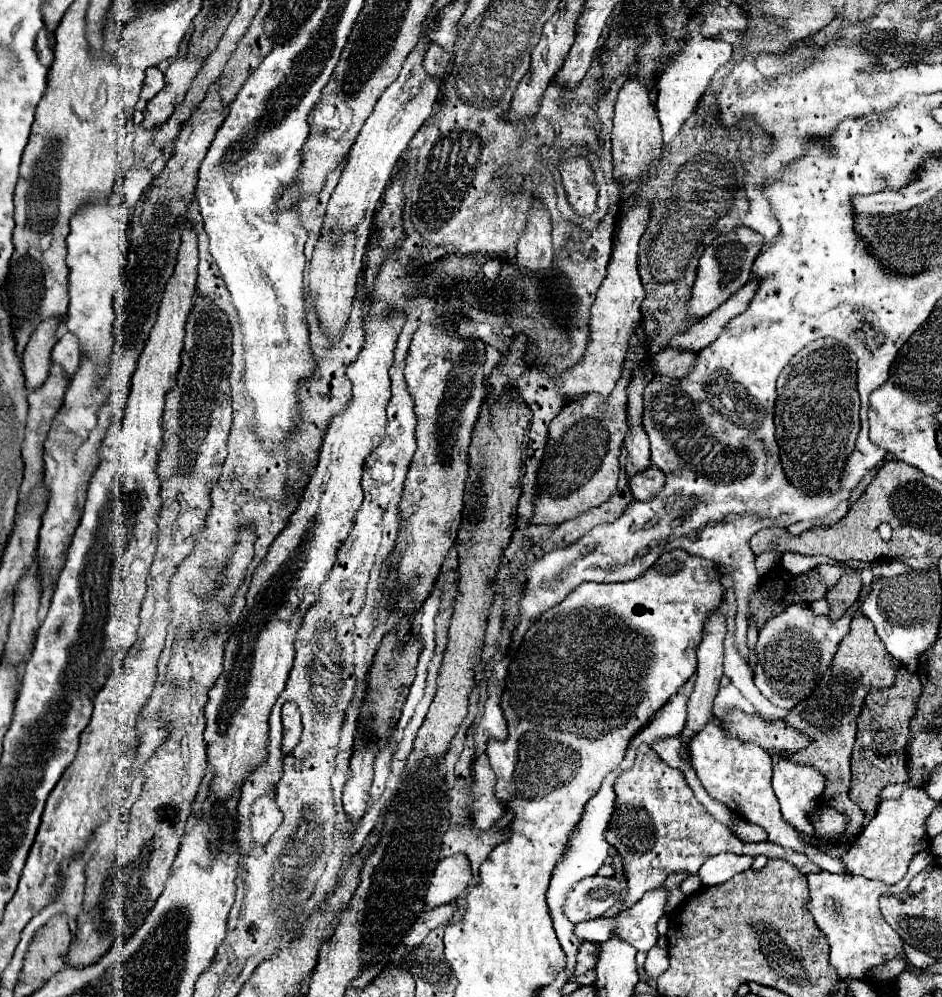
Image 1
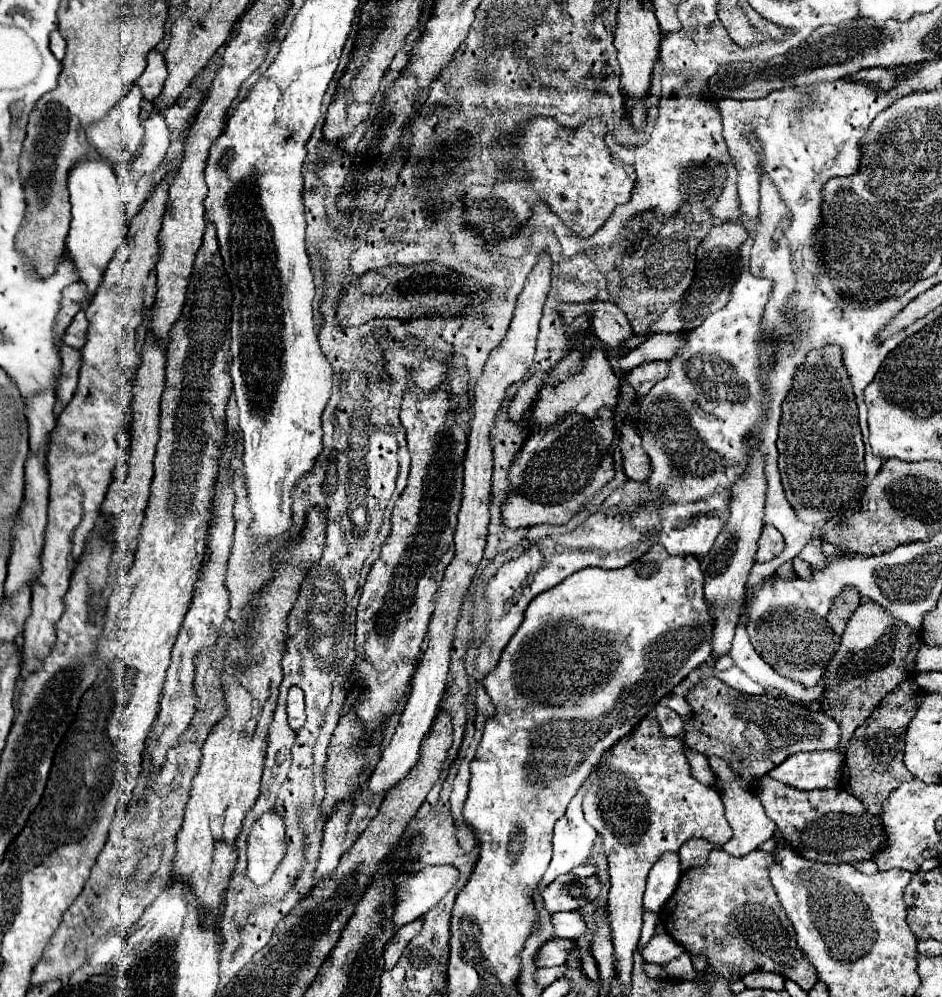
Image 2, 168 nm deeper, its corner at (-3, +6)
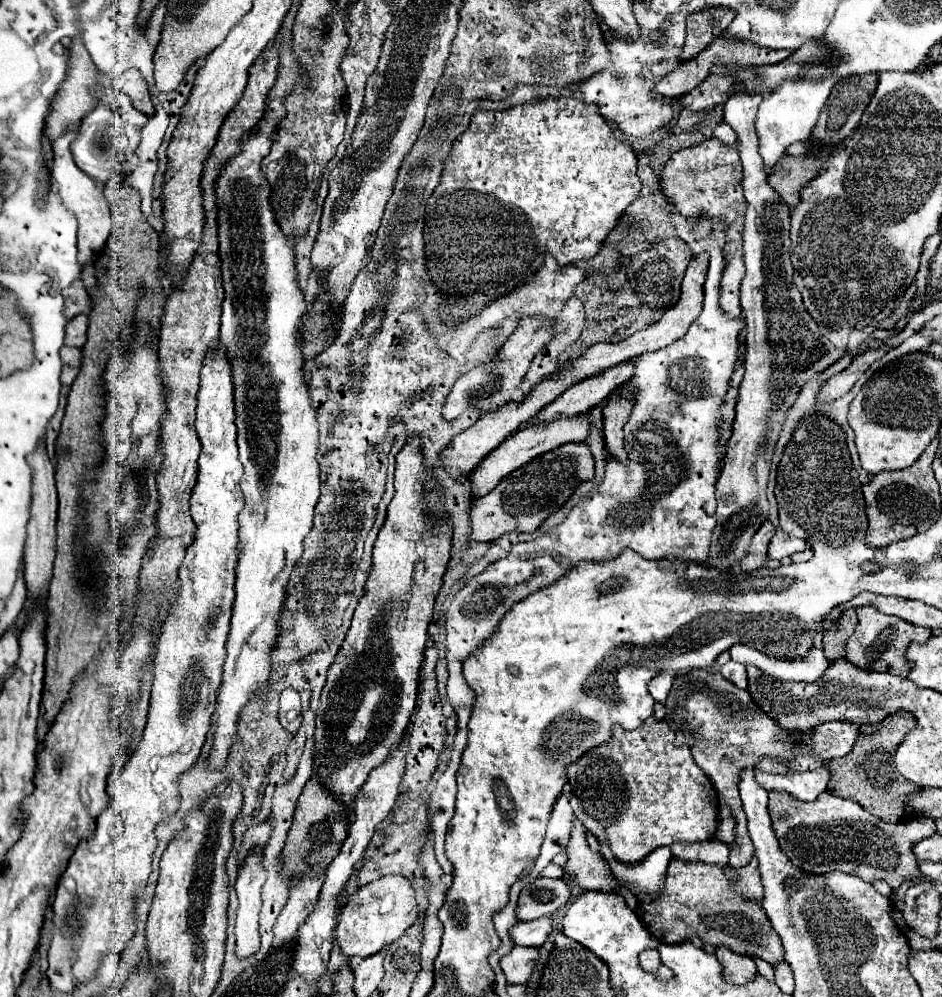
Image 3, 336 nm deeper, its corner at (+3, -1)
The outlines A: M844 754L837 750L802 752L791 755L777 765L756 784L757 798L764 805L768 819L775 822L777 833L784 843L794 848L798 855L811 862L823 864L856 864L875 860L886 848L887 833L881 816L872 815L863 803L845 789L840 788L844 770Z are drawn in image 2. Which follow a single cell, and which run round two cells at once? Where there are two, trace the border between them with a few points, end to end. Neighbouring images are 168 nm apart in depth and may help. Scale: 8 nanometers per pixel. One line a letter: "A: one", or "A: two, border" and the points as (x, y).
A: two, border (766, 775), (800, 789), (838, 787)

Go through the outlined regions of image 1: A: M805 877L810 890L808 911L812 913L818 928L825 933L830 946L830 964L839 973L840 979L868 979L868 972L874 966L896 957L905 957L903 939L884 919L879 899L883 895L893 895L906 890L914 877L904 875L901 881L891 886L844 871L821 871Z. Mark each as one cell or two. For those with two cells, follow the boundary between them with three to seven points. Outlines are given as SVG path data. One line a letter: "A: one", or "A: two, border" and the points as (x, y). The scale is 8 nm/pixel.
A: one

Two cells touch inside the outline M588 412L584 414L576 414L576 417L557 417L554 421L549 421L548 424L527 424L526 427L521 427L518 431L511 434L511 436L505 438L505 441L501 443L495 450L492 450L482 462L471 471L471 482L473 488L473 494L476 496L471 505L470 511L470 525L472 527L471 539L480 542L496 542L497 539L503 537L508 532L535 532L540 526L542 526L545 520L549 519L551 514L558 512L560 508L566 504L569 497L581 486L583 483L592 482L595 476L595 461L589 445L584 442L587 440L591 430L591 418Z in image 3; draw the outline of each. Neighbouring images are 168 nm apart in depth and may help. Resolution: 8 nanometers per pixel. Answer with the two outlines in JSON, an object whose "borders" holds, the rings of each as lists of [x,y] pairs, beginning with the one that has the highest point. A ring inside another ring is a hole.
{"borders":[[[[588,412],[584,414],[576,414],[576,417],[557,417],[548,424],[527,424],[518,431],[505,438],[495,450],[492,450],[482,462],[471,471],[471,482],[473,494],[476,498],[486,496],[490,490],[493,490],[502,478],[507,474],[518,470],[527,462],[533,460],[536,456],[551,452],[558,446],[562,446],[569,442],[583,442],[587,440],[591,430],[591,418]]],[[[569,442],[507,474],[486,496],[473,500],[471,539],[492,543],[508,532],[535,532],[566,504],[581,484],[592,482],[595,476],[593,456],[586,442]]]]}

